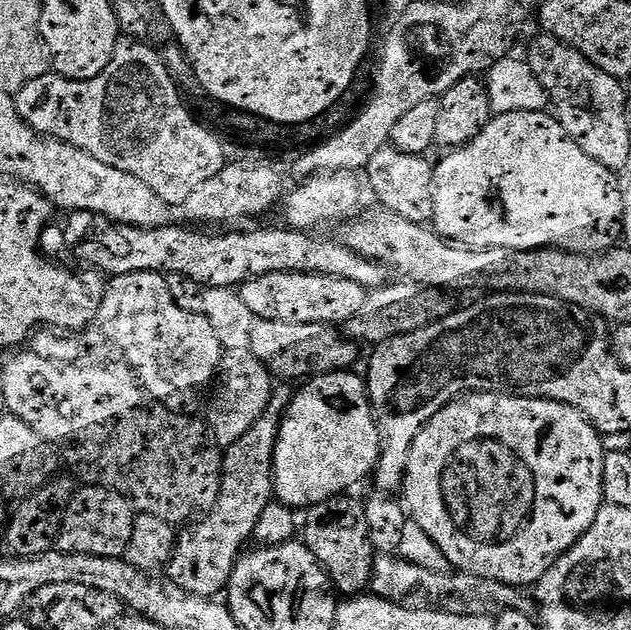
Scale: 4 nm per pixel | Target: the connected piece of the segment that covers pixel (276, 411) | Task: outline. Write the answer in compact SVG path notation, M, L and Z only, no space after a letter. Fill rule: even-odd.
M274 387L273 396L267 402L267 410L255 418L255 426L251 426L243 438L224 449L219 498L204 515L180 529L173 557L167 565L167 575L171 582L175 582L175 586L187 590L187 594L217 598L228 589L233 568L246 551L245 543L253 540L255 522L259 522L264 508L274 503L273 455L281 419L285 417L285 410L295 395L294 389L289 388L292 387Z

